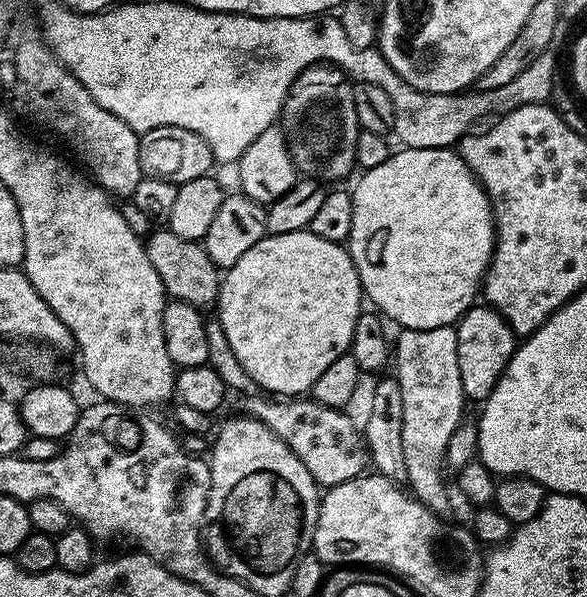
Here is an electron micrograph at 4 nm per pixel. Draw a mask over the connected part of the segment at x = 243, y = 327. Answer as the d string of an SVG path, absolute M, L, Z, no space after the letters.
M308 229L293 233L281 233L280 235L267 234L261 241L257 241L257 245L253 245L253 249L249 249L249 253L243 254L241 261L237 261L231 267L226 268L219 284L217 318L225 337L229 341L229 349L233 349L241 369L245 369L245 373L249 373L249 377L253 377L253 381L259 388L275 397L299 397L310 392L311 386L317 381L317 377L321 377L321 373L325 373L325 368L333 365L333 361L337 361L337 357L350 352L353 329L359 320L361 314L359 306L362 303L365 303L363 286L359 284L359 274L351 260L351 252L347 250L344 244L325 241L325 237L317 237L317 233Z

